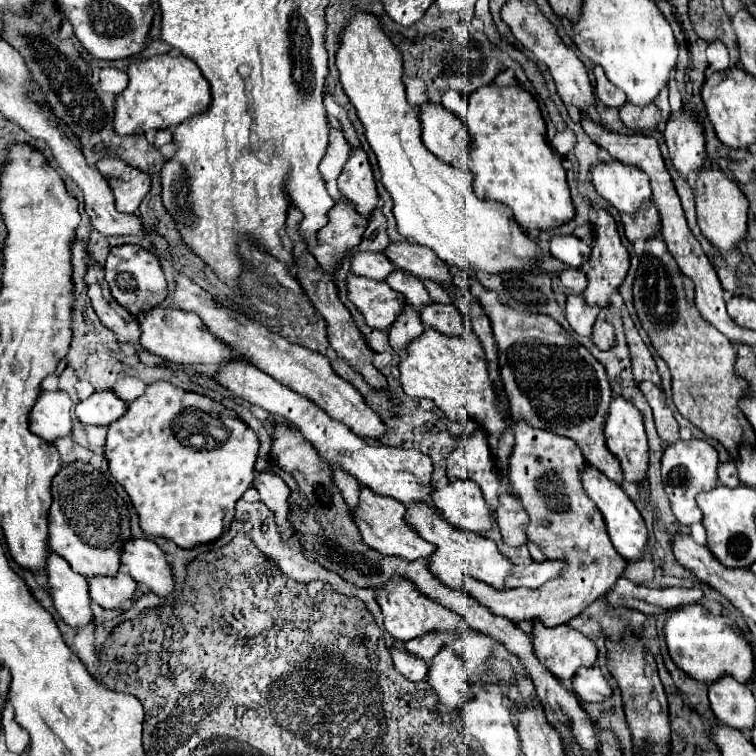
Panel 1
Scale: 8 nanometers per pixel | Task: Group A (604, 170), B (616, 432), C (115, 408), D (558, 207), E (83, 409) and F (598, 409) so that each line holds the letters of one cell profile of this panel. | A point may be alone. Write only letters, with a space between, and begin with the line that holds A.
A
B
C E
D
F

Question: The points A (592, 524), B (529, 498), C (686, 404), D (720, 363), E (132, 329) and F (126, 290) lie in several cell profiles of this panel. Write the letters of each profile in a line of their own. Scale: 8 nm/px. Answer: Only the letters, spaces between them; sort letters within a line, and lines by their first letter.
A B
C D
E
F

